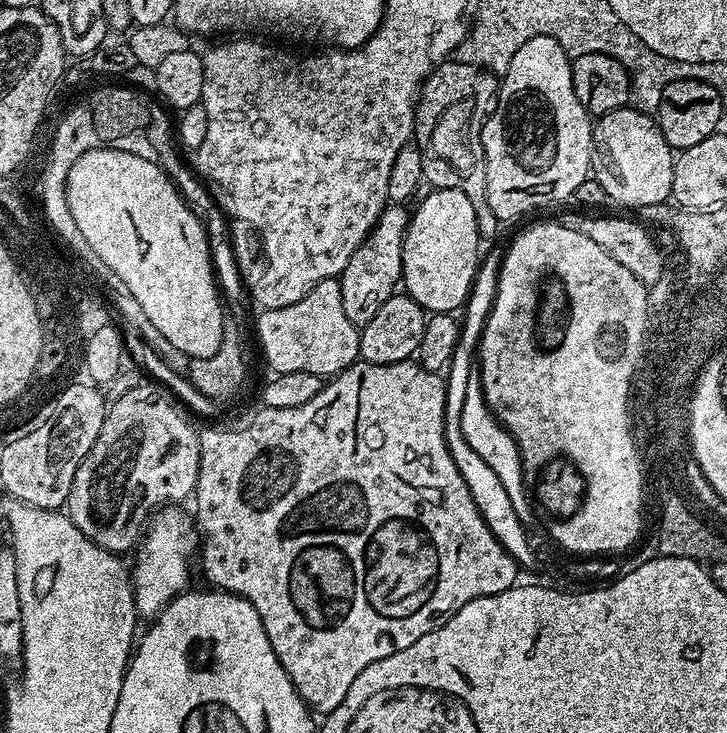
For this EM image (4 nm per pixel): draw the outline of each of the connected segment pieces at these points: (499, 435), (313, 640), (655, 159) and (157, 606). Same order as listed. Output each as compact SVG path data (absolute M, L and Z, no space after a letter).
M473 366L470 370L470 378L466 386L466 402L462 406L462 434L466 434L466 442L474 446L474 450L498 474L498 482L506 489L510 503L514 506L514 514L526 525L537 523L538 512L534 507L534 501L528 494L528 488L524 485L524 467L522 466L522 450L516 444L515 438L506 430L507 421L502 421L499 413L496 413L495 404L492 404L490 393L485 384L486 378L482 369Z
M403 360L393 364L357 362L351 368L346 369L345 372L340 372L338 375L331 377L325 383L321 392L314 394L314 398L310 398L310 402L306 402L306 406L294 406L294 410L274 410L273 408L261 407L259 409L260 413L245 428L236 428L233 432L223 432L220 428L201 427L199 429L200 469L198 470L198 482L194 493L194 501L196 500L196 516L194 512L194 520L198 525L199 535L200 532L204 535L204 544L202 540L204 576L212 583L209 585L213 589L233 592L236 596L246 598L250 602L250 606L254 606L254 610L258 610L258 618L262 618L262 626L266 626L266 638L270 638L270 646L274 646L274 654L278 658L278 662L282 662L286 674L291 678L292 685L296 688L296 693L301 696L313 713L327 714L338 710L338 706L342 706L342 698L346 698L346 690L350 690L350 686L354 686L354 678L358 678L358 674L362 674L362 670L366 670L366 666L370 666L382 658L390 658L390 654L398 654L398 650L406 650L406 646L414 646L414 642L418 642L418 638L430 634L438 626L445 624L459 608L466 606L466 602L476 600L479 596L502 594L517 583L516 571L518 571L518 565L516 559L501 546L498 538L494 538L494 534L490 530L490 526L486 526L478 506L474 506L474 498L470 498L470 490L466 486L458 466L454 466L454 458L450 454L448 443L444 437L445 387L445 381L437 373L426 370L419 362L413 362L412 360Z
M634 106L610 110L592 125L591 175L606 190L613 205L637 210L665 202L672 195L674 150L666 142L659 123Z
M165 506L153 515L150 527L145 531L138 547L135 549L136 565L131 565L132 593L136 603L137 617L155 618L173 598L189 587L188 563L192 555L197 555L198 544L192 541L194 528L190 516L176 506Z

